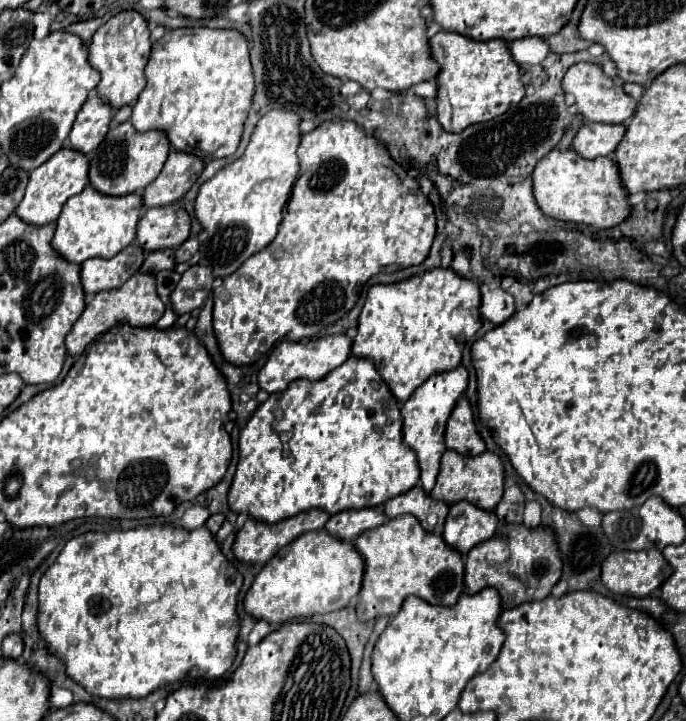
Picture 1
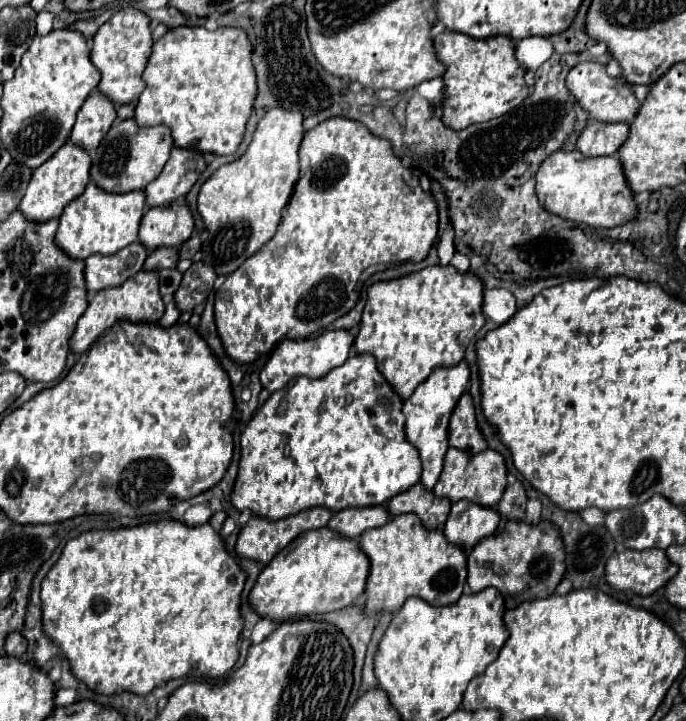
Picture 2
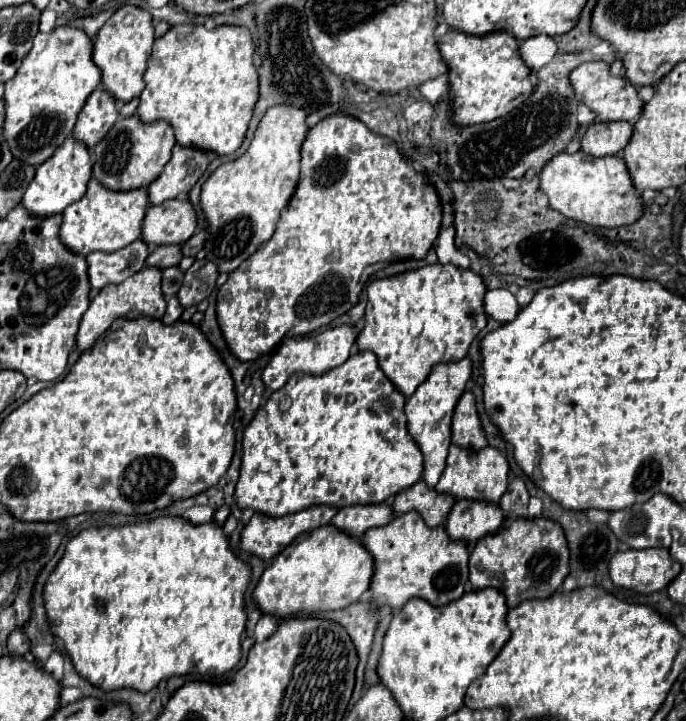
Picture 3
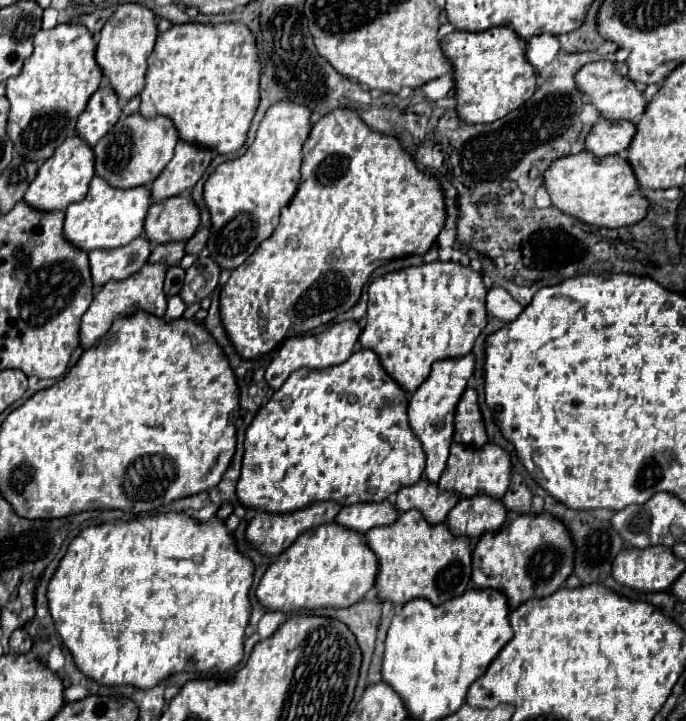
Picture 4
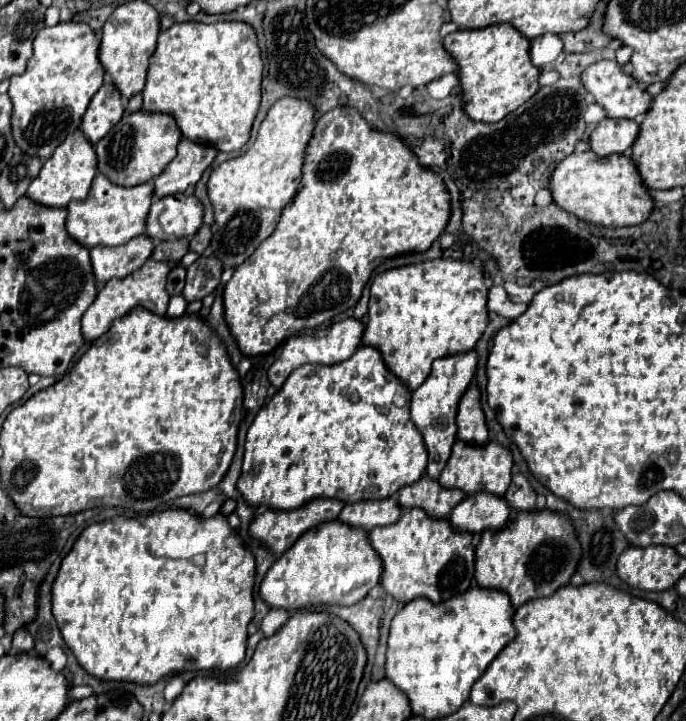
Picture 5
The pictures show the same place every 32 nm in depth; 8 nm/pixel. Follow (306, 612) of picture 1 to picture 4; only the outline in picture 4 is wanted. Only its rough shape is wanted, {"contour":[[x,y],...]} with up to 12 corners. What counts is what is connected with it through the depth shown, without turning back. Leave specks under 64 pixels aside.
{"contour":[[330,522],[270,564],[256,596],[286,614],[376,584],[364,534]]}

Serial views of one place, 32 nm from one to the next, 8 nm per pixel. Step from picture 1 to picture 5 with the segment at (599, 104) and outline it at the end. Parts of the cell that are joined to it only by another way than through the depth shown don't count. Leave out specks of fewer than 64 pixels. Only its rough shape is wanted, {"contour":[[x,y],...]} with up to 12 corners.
{"contour":[[600,60],[582,84],[610,118],[650,110],[652,96],[618,62]]}

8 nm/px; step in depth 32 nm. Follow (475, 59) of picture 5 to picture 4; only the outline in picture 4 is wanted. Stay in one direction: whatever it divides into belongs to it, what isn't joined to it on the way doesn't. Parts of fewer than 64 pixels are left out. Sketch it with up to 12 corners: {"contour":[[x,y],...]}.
{"contour":[[512,28],[454,30],[458,114],[494,122],[536,90]]}

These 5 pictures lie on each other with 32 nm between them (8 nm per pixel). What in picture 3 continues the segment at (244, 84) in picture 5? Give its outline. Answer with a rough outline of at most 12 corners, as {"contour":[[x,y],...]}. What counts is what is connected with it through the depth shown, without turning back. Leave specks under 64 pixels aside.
{"contour":[[172,26],[136,114],[232,154],[258,100],[248,28]]}

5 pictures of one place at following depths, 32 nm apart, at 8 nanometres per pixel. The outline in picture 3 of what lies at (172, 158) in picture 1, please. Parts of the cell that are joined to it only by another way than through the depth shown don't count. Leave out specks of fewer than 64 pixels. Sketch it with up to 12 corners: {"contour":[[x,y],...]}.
{"contour":[[176,144],[148,186],[150,204],[186,196],[206,172],[208,152]]}

